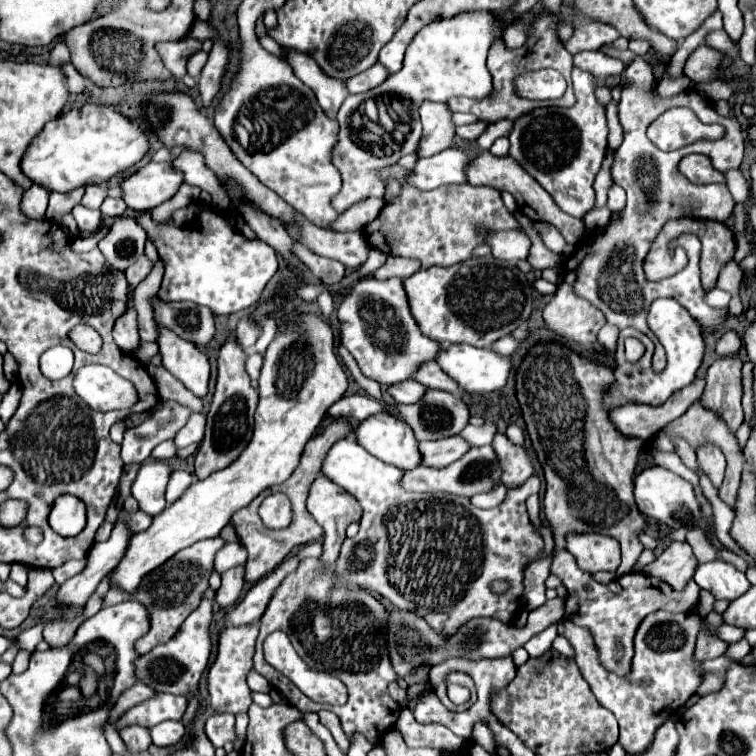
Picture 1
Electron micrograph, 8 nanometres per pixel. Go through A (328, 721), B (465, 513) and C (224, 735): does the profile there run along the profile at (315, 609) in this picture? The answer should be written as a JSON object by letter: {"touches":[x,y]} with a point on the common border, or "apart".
{"A":{"touches":[339,721]},"B":{"touches":[345,586]},"C":"apart"}

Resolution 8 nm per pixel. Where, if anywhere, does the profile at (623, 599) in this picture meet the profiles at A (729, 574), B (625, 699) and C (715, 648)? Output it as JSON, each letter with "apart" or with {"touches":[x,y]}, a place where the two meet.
{"A":{"touches":[696,583]},"B":{"touches":[632,642]},"C":"apart"}

